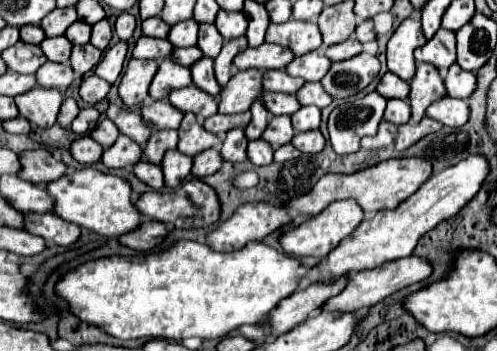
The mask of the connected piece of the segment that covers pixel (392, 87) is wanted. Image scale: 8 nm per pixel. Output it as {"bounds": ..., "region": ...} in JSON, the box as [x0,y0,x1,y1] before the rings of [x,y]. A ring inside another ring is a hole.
{"bounds":[377,72,409,100],"region":[[[387,72],[379,86],[377,86],[377,92],[385,98],[385,100],[393,100],[393,98],[407,98],[409,96],[409,84],[405,80],[401,80],[399,76],[395,76],[393,72]]]}

